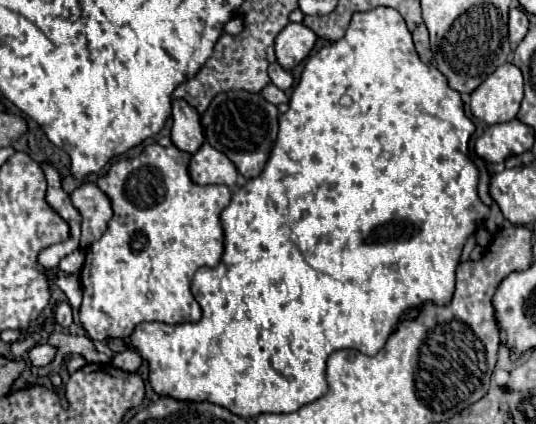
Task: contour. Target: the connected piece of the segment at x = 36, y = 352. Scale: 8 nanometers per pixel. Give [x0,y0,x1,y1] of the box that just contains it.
[29,344,55,368]

